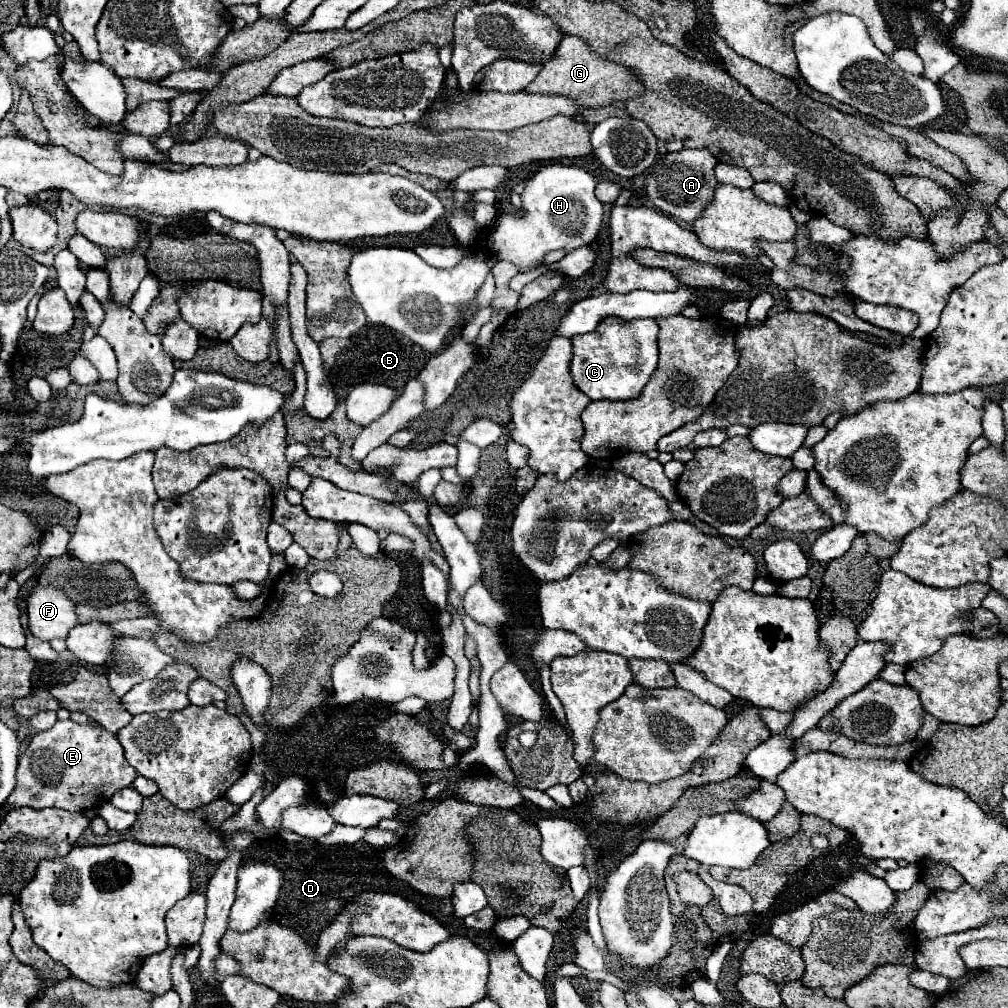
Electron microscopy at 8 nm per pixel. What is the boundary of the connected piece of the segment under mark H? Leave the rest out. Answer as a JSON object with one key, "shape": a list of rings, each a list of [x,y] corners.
{"shape":[[[564,164],[542,166],[530,180],[526,180],[526,186],[522,192],[522,208],[514,214],[512,212],[502,214],[492,224],[492,232],[488,236],[488,246],[490,246],[492,254],[498,260],[514,262],[520,272],[530,272],[542,264],[544,256],[550,250],[564,248],[570,252],[574,248],[580,248],[580,246],[592,242],[598,236],[600,224],[602,224],[602,202],[594,196],[594,188],[596,188],[594,176],[578,166],[564,166]]]}

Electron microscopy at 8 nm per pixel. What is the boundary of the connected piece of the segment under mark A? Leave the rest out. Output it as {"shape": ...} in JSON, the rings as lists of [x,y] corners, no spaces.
{"shape":[[[684,148],[680,152],[658,156],[658,160],[646,170],[646,198],[654,204],[654,208],[676,218],[678,222],[694,222],[696,218],[704,216],[704,206],[712,202],[712,194],[718,188],[718,180],[714,176],[716,164],[718,160],[710,150]]]}

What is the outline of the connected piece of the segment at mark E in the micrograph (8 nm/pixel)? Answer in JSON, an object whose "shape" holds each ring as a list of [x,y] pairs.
{"shape":[[[62,720],[50,730],[34,734],[18,762],[16,790],[12,790],[6,804],[8,808],[30,806],[42,810],[56,806],[70,812],[82,812],[110,802],[114,792],[128,788],[134,778],[136,770],[126,762],[122,746],[112,732]]]}

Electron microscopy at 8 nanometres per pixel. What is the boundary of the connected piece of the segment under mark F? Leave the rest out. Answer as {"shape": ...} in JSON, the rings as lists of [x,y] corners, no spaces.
{"shape":[[[36,586],[28,600],[28,632],[36,636],[38,640],[50,642],[54,638],[66,638],[68,630],[78,624],[76,612],[74,612],[74,602],[66,598],[64,592],[52,588],[52,586]]]}

